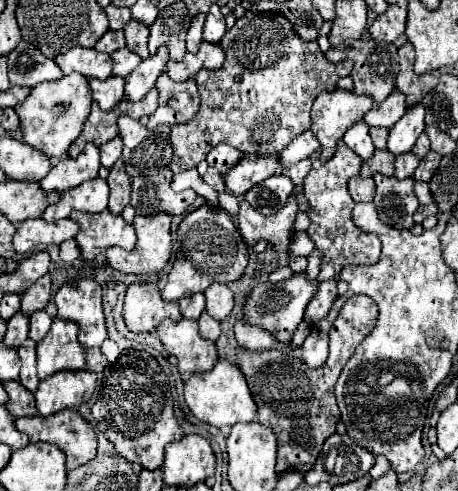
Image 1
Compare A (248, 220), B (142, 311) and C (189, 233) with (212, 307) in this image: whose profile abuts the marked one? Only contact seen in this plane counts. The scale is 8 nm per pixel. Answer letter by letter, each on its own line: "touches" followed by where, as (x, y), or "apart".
A: apart
B: apart
C: touches (213, 283)

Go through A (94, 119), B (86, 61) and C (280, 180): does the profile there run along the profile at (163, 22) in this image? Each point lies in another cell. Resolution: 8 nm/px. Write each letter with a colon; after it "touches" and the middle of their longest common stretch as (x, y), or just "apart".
A: apart
B: apart
C: apart

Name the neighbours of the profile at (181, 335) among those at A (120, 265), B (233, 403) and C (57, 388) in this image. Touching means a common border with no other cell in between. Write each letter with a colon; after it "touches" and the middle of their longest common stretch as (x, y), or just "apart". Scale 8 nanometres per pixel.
A: apart
B: touches (205, 371)
C: apart

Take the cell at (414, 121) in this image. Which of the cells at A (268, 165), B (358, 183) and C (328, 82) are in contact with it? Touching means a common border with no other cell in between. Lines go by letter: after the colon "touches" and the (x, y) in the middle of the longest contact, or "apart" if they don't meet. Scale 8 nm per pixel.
A: apart
B: apart
C: apart

